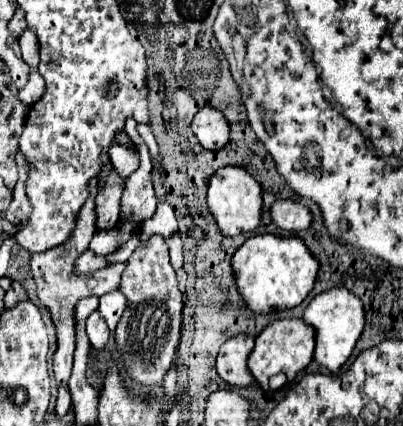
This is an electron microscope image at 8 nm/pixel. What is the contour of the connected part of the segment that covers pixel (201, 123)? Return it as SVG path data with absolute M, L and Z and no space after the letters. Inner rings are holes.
M209 106L201 108L195 114L191 128L193 128L193 134L197 136L199 144L205 150L219 150L229 140L229 124L227 124L225 116Z

